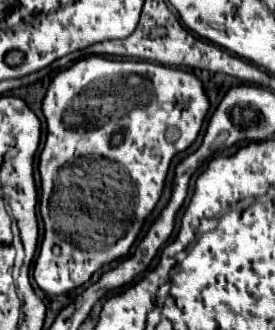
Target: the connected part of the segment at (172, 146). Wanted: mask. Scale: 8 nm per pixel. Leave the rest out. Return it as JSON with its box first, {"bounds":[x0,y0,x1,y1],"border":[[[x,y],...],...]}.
{"bounds":[34,56,210,296],"border":[[[86,56],[82,60],[78,60],[74,66],[62,70],[60,74],[56,74],[46,90],[46,96],[42,100],[42,112],[48,124],[48,134],[46,134],[46,142],[44,148],[40,152],[40,162],[38,162],[38,172],[40,172],[40,218],[44,222],[44,236],[42,236],[42,244],[40,244],[40,252],[36,256],[34,262],[34,280],[38,284],[38,288],[42,292],[46,292],[48,296],[60,296],[60,294],[68,294],[72,290],[76,290],[78,286],[86,284],[92,274],[96,270],[100,270],[102,266],[114,262],[116,258],[124,258],[128,256],[132,244],[136,242],[146,218],[150,216],[150,212],[154,210],[154,206],[158,204],[162,190],[164,190],[164,180],[166,180],[166,172],[168,166],[172,162],[172,158],[178,152],[184,152],[188,146],[194,144],[194,140],[198,138],[198,132],[202,128],[202,122],[208,114],[210,102],[208,102],[208,94],[202,86],[202,80],[194,74],[194,72],[186,72],[186,70],[178,70],[178,68],[168,68],[162,64],[154,64],[154,62],[142,62],[142,60],[114,60],[114,58],[106,58],[106,56]]]}

